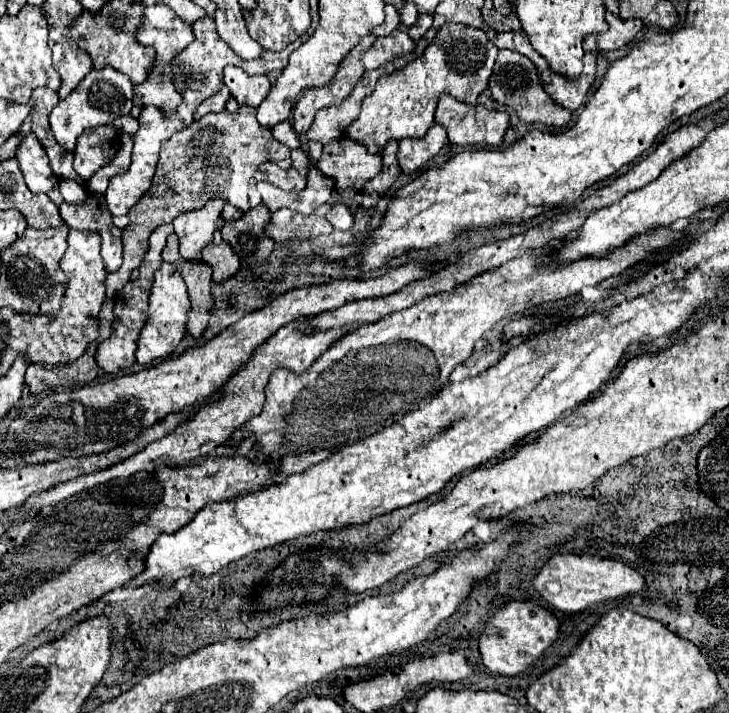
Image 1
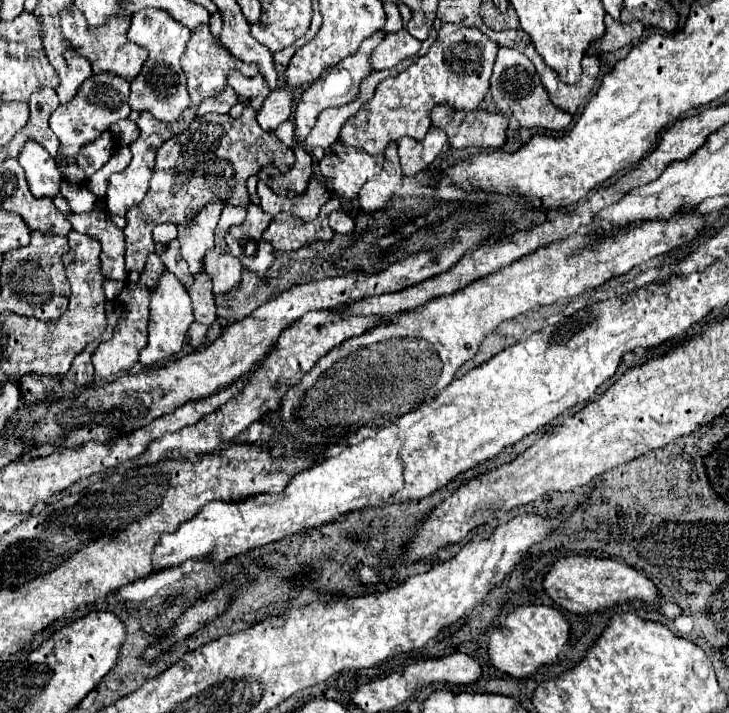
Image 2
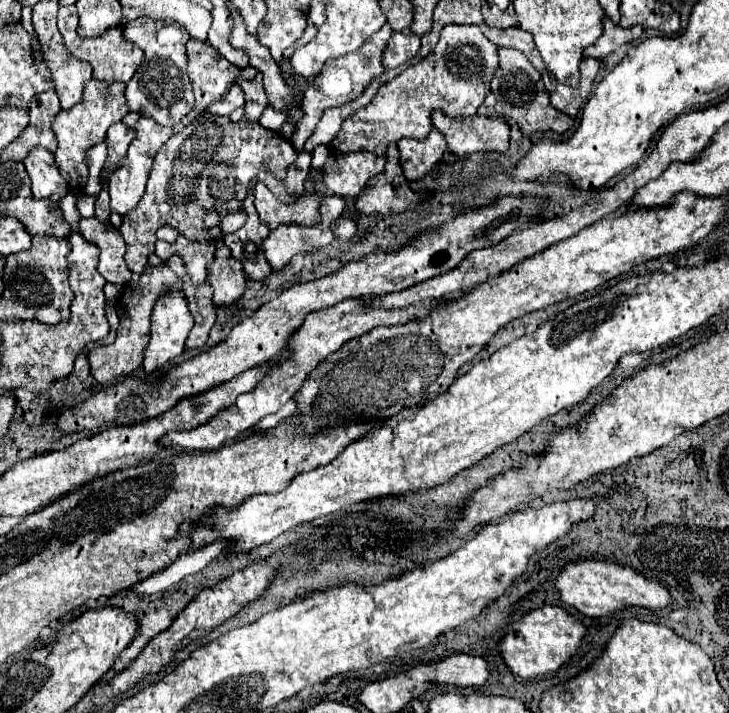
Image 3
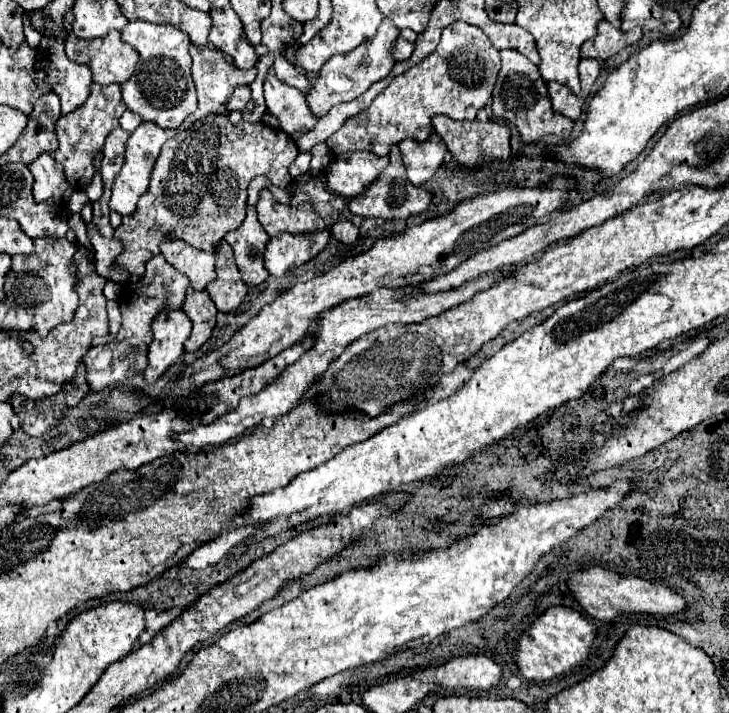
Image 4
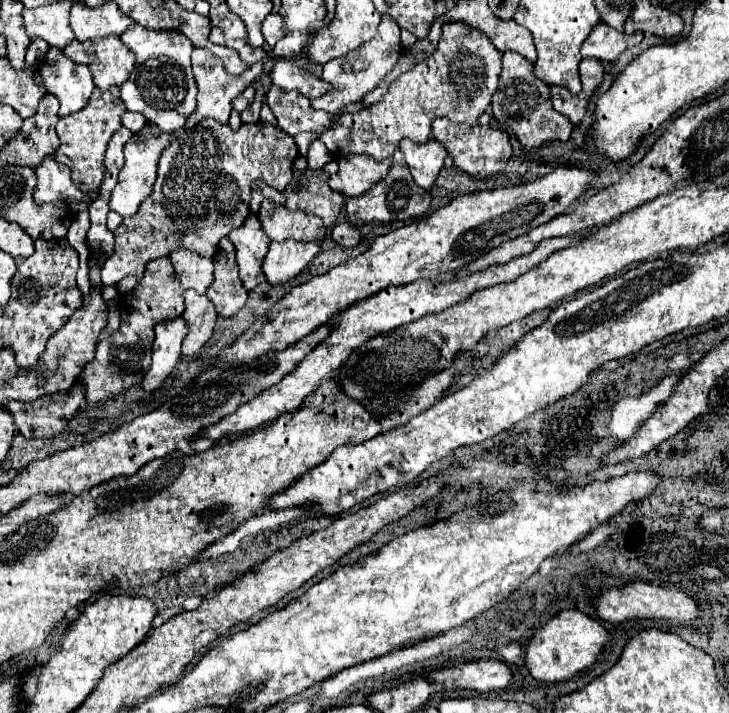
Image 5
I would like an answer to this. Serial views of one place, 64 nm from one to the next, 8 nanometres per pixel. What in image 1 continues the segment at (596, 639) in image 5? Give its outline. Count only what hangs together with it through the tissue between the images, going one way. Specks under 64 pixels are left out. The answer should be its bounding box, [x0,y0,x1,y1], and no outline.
[478,600,558,676]

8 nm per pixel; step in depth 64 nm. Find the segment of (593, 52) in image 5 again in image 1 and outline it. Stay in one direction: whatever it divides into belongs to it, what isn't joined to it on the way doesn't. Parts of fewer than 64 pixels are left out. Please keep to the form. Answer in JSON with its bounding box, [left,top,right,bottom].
[596,12,644,50]

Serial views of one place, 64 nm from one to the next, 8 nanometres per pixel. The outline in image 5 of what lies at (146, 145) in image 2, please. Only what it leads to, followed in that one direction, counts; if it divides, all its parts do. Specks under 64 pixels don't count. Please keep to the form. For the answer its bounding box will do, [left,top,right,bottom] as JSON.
[110,124,170,218]

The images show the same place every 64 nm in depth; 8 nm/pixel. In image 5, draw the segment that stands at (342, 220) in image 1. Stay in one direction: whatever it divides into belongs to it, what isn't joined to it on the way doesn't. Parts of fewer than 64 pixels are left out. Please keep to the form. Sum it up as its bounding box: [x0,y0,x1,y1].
[332,222,358,246]

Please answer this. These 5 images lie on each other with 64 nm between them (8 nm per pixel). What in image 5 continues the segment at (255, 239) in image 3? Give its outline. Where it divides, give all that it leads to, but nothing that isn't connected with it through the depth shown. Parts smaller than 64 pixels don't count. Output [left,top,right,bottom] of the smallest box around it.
[228,212,268,290]

